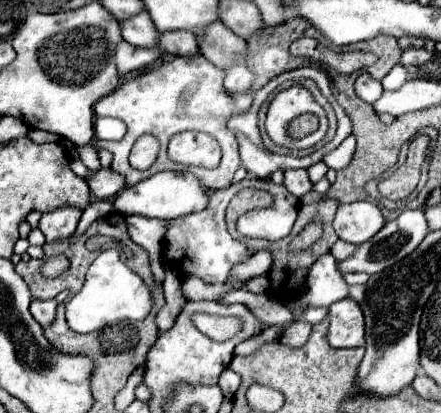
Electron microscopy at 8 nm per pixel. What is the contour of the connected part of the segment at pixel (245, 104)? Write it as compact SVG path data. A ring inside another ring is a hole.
M197 56L193 60L173 58L171 62L165 62L159 68L153 68L153 70L125 82L123 86L119 86L111 94L103 96L95 104L97 116L115 116L127 124L127 134L121 142L97 142L97 148L105 148L105 150L113 152L111 168L125 178L127 186L135 186L137 182L141 182L157 172L163 172L163 170L193 172L201 180L201 184L205 184L205 188L211 188L211 190L231 186L233 174L241 166L241 158L239 158L239 150L237 150L237 138L227 128L227 120L235 114L247 112L251 108L253 94L225 92L223 78L225 78L225 72L215 68L213 64L209 64L203 56ZM185 130L199 130L199 132L213 134L217 138L217 142L221 144L221 150L223 150L223 158L221 158L219 168L207 170L207 168L197 168L197 166L183 166L183 164L169 160L167 144L169 144L171 136L177 132L185 132ZM143 134L153 134L161 142L159 158L147 172L133 170L129 160L127 160L135 140Z

